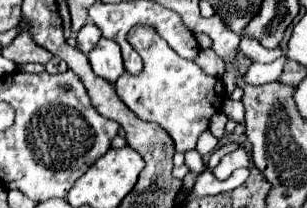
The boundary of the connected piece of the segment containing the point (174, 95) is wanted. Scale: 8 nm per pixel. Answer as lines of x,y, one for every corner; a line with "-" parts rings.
137,25
127,33
127,41
143,59
143,71
139,75
123,73
115,91
121,101
143,121
153,121
161,125
175,141
177,151
187,153
195,149
199,135
209,127
209,119
221,111
225,99
225,85
219,77
205,75
195,61
181,59
165,39
157,35
151,25

